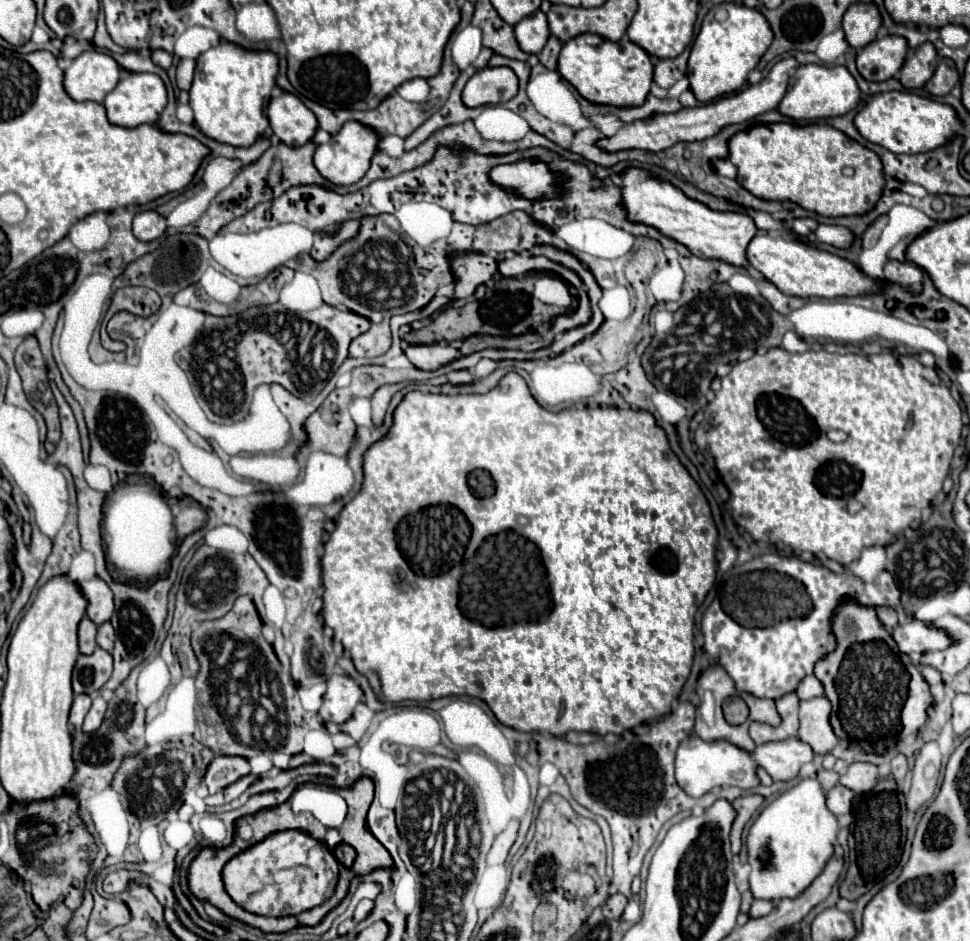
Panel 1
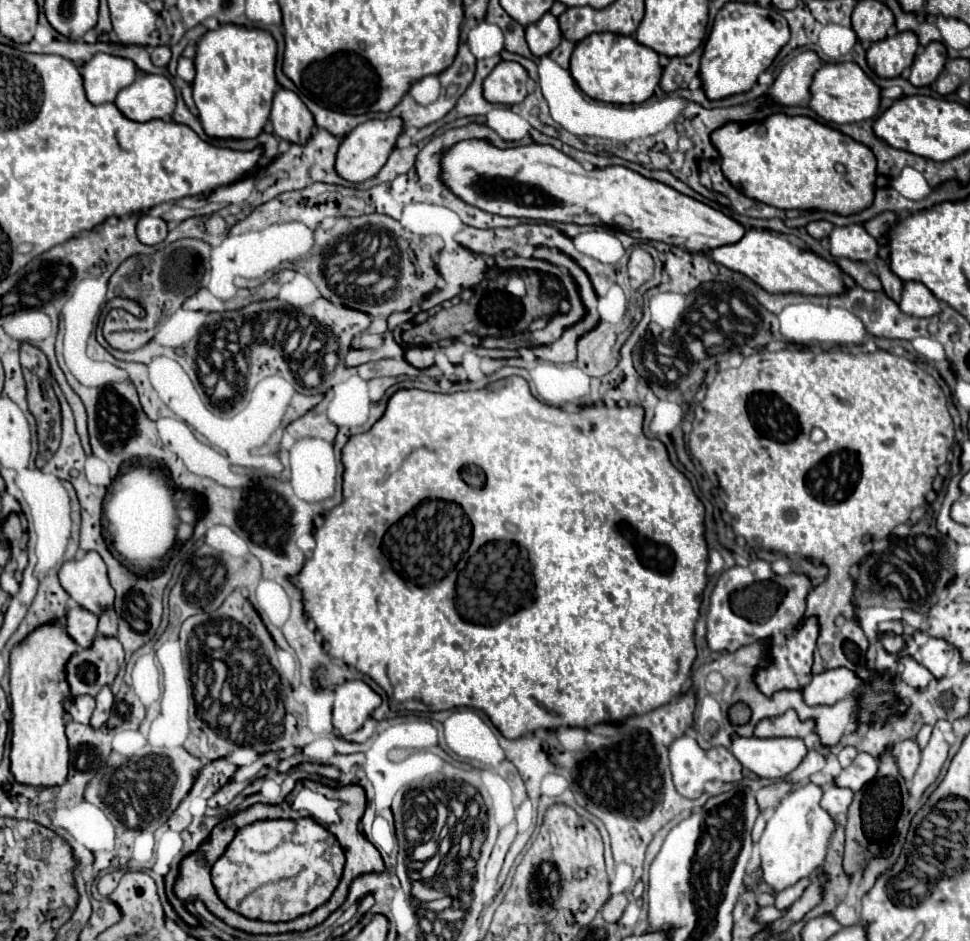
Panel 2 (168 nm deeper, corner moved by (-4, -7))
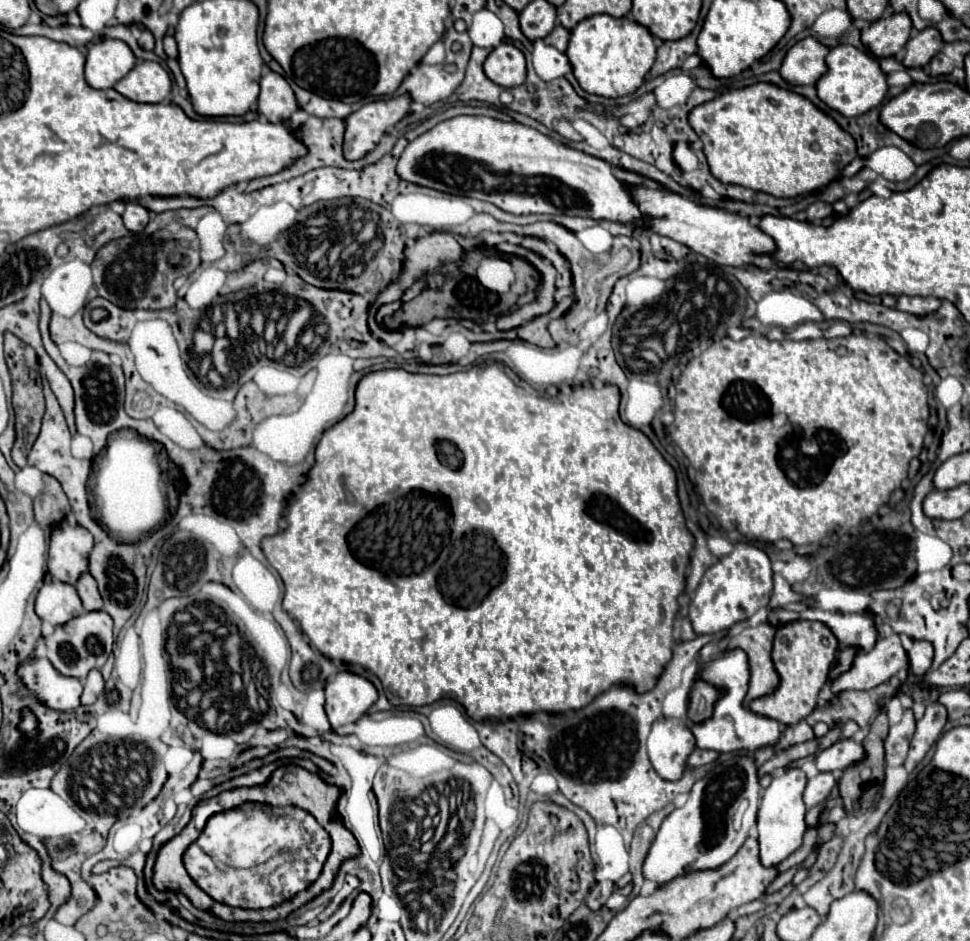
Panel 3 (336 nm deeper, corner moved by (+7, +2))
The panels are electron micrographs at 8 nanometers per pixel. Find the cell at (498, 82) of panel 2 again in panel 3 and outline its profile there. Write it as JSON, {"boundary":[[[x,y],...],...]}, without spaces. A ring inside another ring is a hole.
{"boundary":[[[499,44],[483,64],[485,76],[501,88],[515,88],[525,82],[525,56],[513,44]]]}

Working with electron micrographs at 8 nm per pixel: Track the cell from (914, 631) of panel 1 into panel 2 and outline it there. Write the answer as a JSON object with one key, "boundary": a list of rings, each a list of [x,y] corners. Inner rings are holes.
{"boundary":[[[892,632],[879,634],[880,641],[891,654],[897,654],[906,643],[906,635],[896,635]]]}

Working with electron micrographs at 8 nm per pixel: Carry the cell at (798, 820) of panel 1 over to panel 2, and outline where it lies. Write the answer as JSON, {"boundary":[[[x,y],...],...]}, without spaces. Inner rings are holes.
{"boundary":[[[814,783],[802,785],[796,791],[790,791],[782,803],[772,809],[768,825],[758,841],[762,855],[762,871],[764,881],[772,885],[776,891],[782,891],[794,885],[798,879],[812,875],[816,867],[820,867],[826,859],[828,843],[834,833],[832,817],[820,807],[822,789]]]}

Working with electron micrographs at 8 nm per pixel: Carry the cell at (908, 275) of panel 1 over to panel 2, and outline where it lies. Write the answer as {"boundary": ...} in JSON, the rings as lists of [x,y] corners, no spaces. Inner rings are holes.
{"boundary":[[[904,283],[900,309],[910,317],[932,317],[942,311],[940,301],[922,283]]]}

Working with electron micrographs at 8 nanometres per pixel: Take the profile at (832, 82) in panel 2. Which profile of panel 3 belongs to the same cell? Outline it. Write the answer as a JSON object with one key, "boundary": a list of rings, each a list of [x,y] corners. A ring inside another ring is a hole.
{"boundary":[[[839,44],[829,50],[825,64],[827,64],[827,74],[823,74],[817,80],[815,88],[817,88],[817,96],[829,108],[837,110],[843,116],[861,116],[867,110],[871,110],[883,102],[883,98],[887,94],[887,80],[875,58],[867,56],[865,52],[857,50],[855,46]]]}

